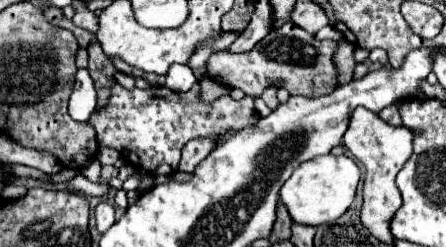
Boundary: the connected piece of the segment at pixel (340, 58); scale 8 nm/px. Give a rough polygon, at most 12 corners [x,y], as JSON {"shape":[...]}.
{"shape":[[339,41],[335,65],[339,83],[353,79],[353,45]]}

